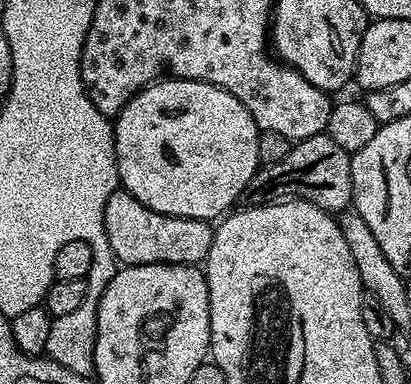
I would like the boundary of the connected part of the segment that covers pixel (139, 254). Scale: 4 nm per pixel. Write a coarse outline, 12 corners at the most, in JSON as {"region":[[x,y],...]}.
{"region":[[117,189],[105,231],[125,266],[204,263],[214,227]]}

